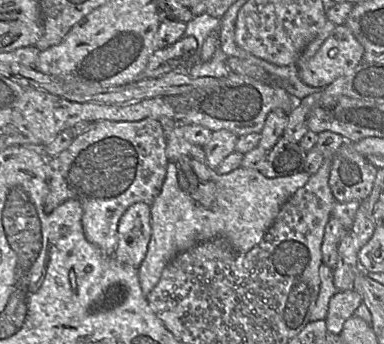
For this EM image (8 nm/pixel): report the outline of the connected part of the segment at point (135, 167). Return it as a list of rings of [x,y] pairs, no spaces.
[[[159,120],[97,121],[75,138],[68,149],[48,159],[49,194],[45,211],[50,213],[66,200],[78,200],[83,209],[82,226],[87,240],[107,256],[113,256],[120,218],[137,202],[151,206],[161,192],[166,173],[166,138]]]

